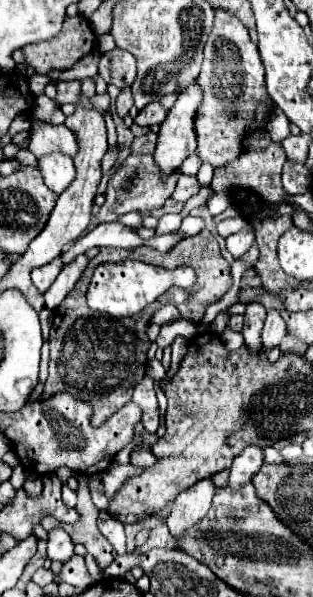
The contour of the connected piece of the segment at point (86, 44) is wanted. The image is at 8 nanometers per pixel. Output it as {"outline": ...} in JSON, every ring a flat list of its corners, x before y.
{"outline":[[66,16,62,32,52,42,22,48,26,60,18,66,18,72,26,74,28,68,34,68,36,74,68,70,94,48,94,42,96,36,84,16]]}

